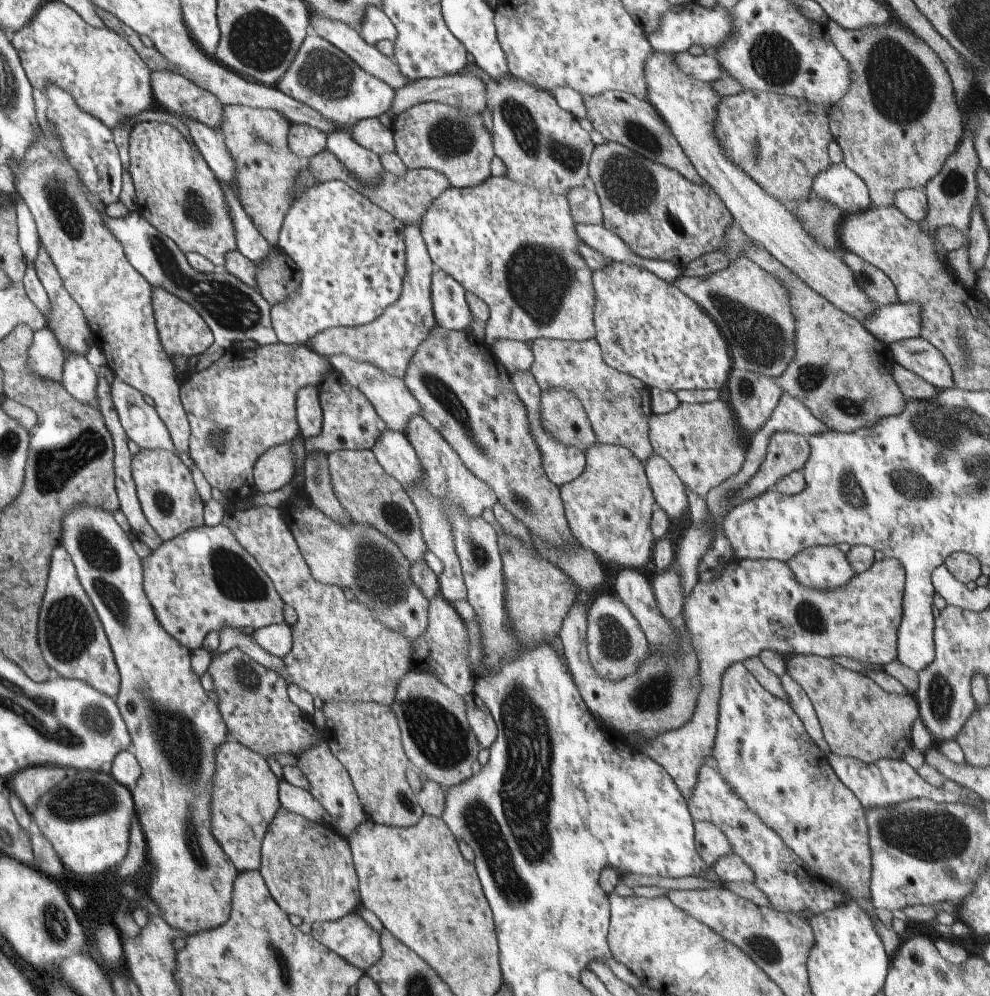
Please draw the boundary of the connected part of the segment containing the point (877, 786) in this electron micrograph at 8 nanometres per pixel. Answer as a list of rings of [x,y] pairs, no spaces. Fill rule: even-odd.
[[[830,753],[827,756],[829,767],[835,777],[843,784],[865,809],[870,807],[883,807],[895,805],[907,800],[925,798],[937,803],[957,803],[962,802],[961,786],[948,779],[941,787],[930,786],[924,782],[915,772],[902,760],[880,759],[875,763],[863,763],[848,757],[839,757]]]

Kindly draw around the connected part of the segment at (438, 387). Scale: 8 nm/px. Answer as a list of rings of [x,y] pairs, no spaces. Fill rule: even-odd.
[[[438,325],[435,326],[427,337],[415,348],[414,354],[408,360],[406,370],[401,378],[403,384],[407,388],[412,398],[415,398],[418,408],[420,409],[420,416],[447,442],[447,445],[457,454],[463,466],[467,468],[478,480],[481,480],[486,486],[493,490],[496,500],[513,514],[527,530],[529,534],[534,533],[543,541],[549,542],[551,545],[579,545],[569,533],[565,518],[562,503],[559,495],[559,488],[555,487],[548,481],[542,468],[542,461],[539,450],[534,442],[530,430],[530,423],[528,422],[527,412],[524,410],[524,405],[521,403],[519,396],[513,389],[509,374],[504,370],[504,367],[495,360],[489,352],[489,348],[482,342],[478,341],[471,332],[467,331],[453,331],[452,329],[443,329]]]

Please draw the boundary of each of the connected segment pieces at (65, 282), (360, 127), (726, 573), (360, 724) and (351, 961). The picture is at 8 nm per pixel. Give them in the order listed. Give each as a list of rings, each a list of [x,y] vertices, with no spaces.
[[[47,121],[43,126],[38,126],[38,135],[32,144],[22,154],[20,163],[16,163],[15,159],[7,157],[5,165],[9,168],[12,175],[12,182],[15,193],[23,200],[27,205],[27,208],[33,216],[35,221],[35,228],[37,229],[37,235],[39,243],[42,244],[46,254],[49,256],[51,263],[55,266],[57,273],[59,274],[60,280],[62,281],[62,288],[73,298],[73,301],[79,306],[82,311],[84,318],[87,320],[90,332],[92,333],[92,342],[96,348],[105,356],[106,365],[116,378],[119,378],[123,383],[128,383],[134,390],[137,390],[141,395],[149,396],[153,399],[153,408],[157,412],[159,419],[163,422],[163,425],[167,428],[172,446],[175,447],[177,454],[189,454],[188,452],[188,437],[190,436],[190,429],[184,414],[183,408],[180,404],[178,396],[178,384],[174,376],[174,371],[171,365],[170,358],[162,350],[162,345],[158,336],[157,328],[155,327],[154,313],[152,308],[152,287],[140,276],[134,269],[133,266],[127,261],[125,257],[122,245],[114,238],[114,235],[106,227],[104,228],[100,212],[96,209],[98,205],[91,203],[88,200],[88,193],[83,185],[83,181],[80,181],[79,176],[73,167],[69,165],[67,158],[64,158],[63,152],[60,150],[60,141],[56,134],[55,128],[52,124]]]
[[[367,118],[350,126],[350,138],[363,149],[377,157],[394,154],[395,144],[389,128],[383,127],[377,118]]]
[[[888,556],[884,557],[878,562],[873,561],[871,567],[868,570],[854,574],[854,576],[850,579],[850,582],[847,582],[847,585],[841,586],[840,588],[831,591],[817,591],[797,585],[795,580],[792,578],[790,571],[787,569],[787,566],[783,562],[777,561],[776,559],[731,559],[730,565],[727,565],[726,569],[723,569],[722,573],[714,578],[714,581],[698,581],[695,586],[693,586],[691,593],[685,597],[685,600],[683,600],[681,620],[683,620],[683,626],[686,628],[686,632],[690,638],[692,649],[694,649],[695,653],[698,655],[701,684],[698,694],[698,702],[691,719],[688,721],[688,724],[681,726],[681,728],[678,730],[663,733],[662,735],[655,735],[654,737],[647,739],[644,743],[639,741],[638,746],[635,746],[634,748],[637,748],[640,754],[643,754],[646,758],[649,758],[652,762],[655,762],[658,766],[661,766],[671,776],[671,779],[678,787],[681,797],[685,799],[686,802],[686,798],[690,795],[692,786],[694,785],[696,771],[703,764],[705,764],[705,762],[709,762],[709,760],[711,760],[711,748],[714,746],[716,717],[718,714],[717,702],[718,693],[720,692],[720,677],[727,667],[736,661],[742,662],[743,660],[746,660],[750,657],[758,657],[758,655],[763,650],[769,650],[774,651],[779,655],[816,655],[819,657],[829,658],[832,656],[844,656],[845,658],[858,661],[861,664],[870,664],[884,668],[887,664],[890,664],[892,661],[896,660],[896,635],[902,614],[903,592],[904,567],[896,559],[890,558]]]
[[[323,703],[321,709],[326,726],[323,731],[331,755],[343,766],[351,780],[360,806],[369,820],[387,827],[409,827],[415,825],[423,814],[417,803],[416,794],[406,782],[407,768],[410,766],[404,756],[400,731],[398,730],[390,706],[374,703]]]
[[[357,910],[335,921],[313,922],[310,936],[328,950],[335,952],[344,962],[361,970],[363,974],[382,958],[380,932],[369,927]]]

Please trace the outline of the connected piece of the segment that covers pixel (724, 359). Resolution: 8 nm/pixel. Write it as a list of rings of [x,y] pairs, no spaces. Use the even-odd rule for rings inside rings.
[[[611,261],[611,264],[605,270],[591,271],[592,282],[594,287],[594,340],[599,346],[603,361],[611,369],[617,370],[619,373],[627,374],[636,380],[639,380],[647,388],[660,389],[663,391],[678,392],[681,390],[706,390],[714,389],[720,391],[722,386],[726,384],[728,375],[731,370],[731,360],[728,349],[723,336],[712,322],[712,319],[698,306],[692,302],[685,294],[682,294],[673,284],[669,284],[657,278],[647,270],[627,265],[618,261]]]

